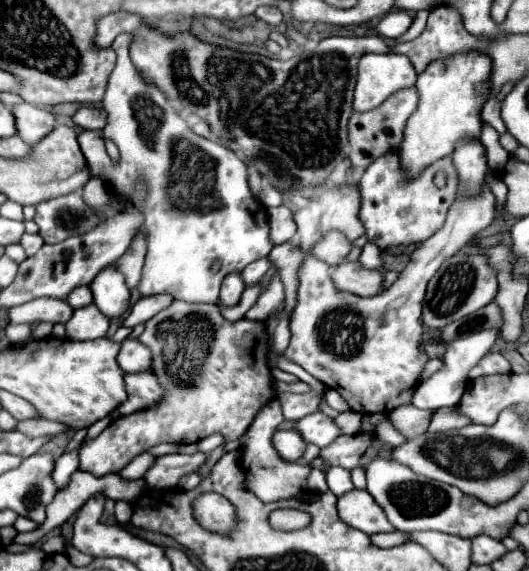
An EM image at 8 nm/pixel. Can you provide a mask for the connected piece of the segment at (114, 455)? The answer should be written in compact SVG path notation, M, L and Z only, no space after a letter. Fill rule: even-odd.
M174 300L174 304L162 312L158 312L154 318L150 318L146 322L146 328L144 332L138 336L138 340L148 346L152 350L152 372L156 374L160 386L164 388L164 398L150 406L148 410L140 410L136 414L130 414L130 416L120 416L116 418L106 430L100 432L98 438L94 438L92 442L86 442L82 448L80 448L80 470L84 472L90 472L90 474L96 474L98 478L102 476L108 476L108 474L118 474L130 460L134 460L138 454L142 452L148 452L150 448L158 446L158 444L164 444L164 442L170 442L170 444L196 444L212 434L222 434L224 436L224 444L226 442L232 442L232 440L238 440L244 430L248 430L248 426L252 424L252 418L268 404L276 398L276 388L274 388L274 376L272 376L272 368L270 368L270 338L268 338L268 332L266 332L266 324L260 322L260 320L248 320L248 318L242 318L242 320L236 320L236 322L230 322L226 318L222 318L222 314L218 312L218 306L216 304L190 304L190 302L184 302L184 300Z

